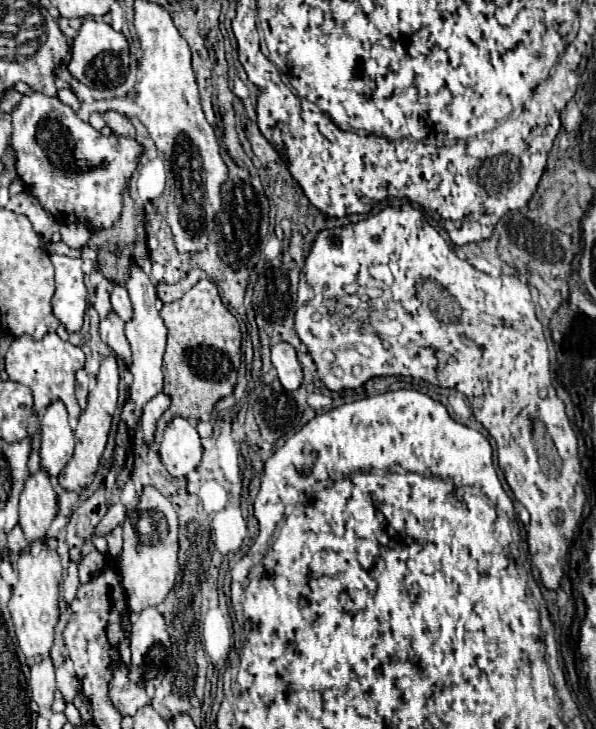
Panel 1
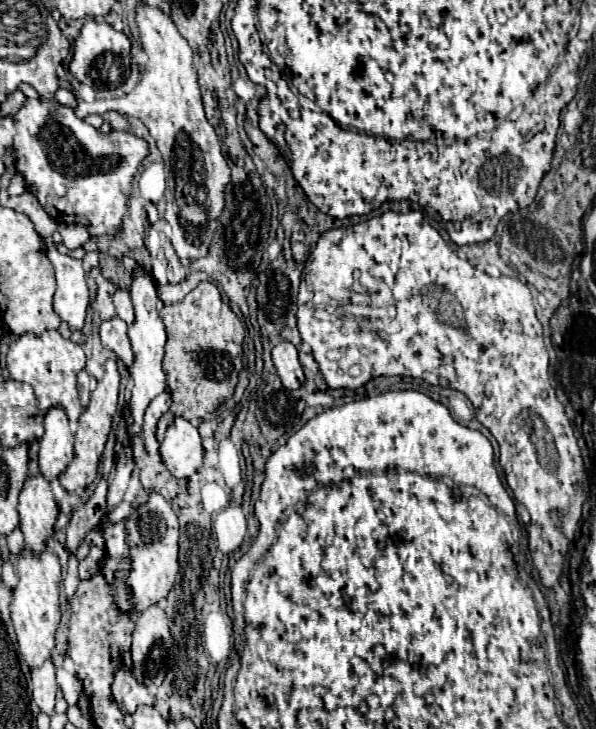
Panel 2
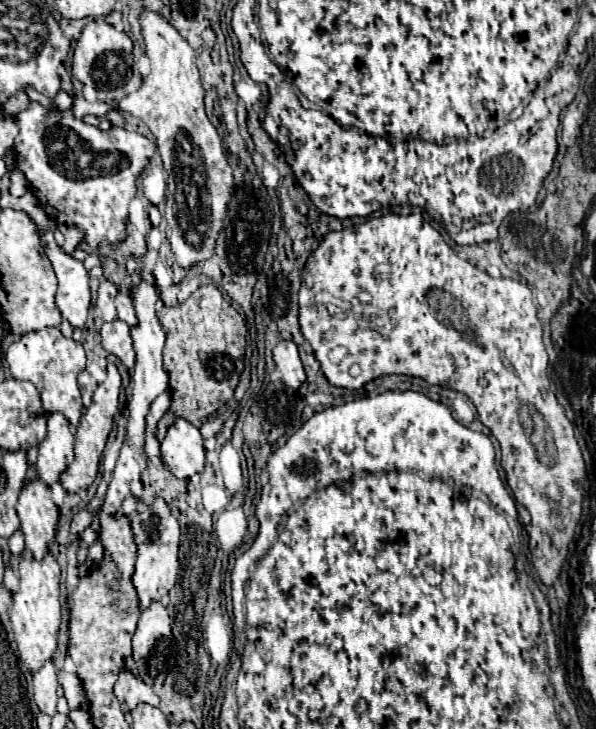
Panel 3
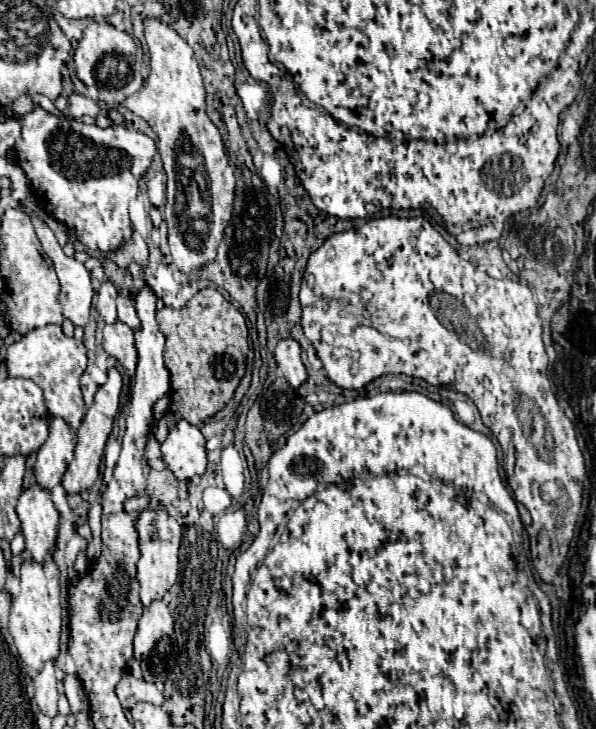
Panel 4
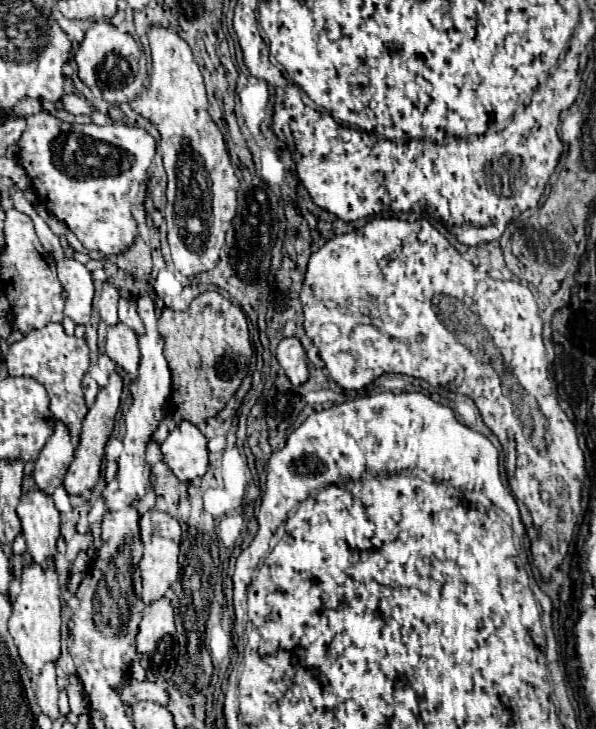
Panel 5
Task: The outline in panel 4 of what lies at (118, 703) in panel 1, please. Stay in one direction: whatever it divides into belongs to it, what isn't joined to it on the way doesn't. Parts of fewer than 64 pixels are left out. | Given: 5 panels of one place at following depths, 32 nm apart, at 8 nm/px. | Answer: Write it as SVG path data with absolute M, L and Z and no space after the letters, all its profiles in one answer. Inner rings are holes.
M132 674L122 676L120 684L116 686L116 694L126 710L136 702L152 702L156 706L164 704L162 690L158 690L154 684L148 684L146 680L136 680Z

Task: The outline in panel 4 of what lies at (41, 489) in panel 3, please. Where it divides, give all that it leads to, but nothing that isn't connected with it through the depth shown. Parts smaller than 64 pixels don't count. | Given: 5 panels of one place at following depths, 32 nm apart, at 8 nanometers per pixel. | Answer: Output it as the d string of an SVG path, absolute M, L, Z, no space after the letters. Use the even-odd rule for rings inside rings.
M40 486L24 490L16 512L22 522L26 550L42 564L44 558L52 554L58 536L58 510L54 508L50 492Z

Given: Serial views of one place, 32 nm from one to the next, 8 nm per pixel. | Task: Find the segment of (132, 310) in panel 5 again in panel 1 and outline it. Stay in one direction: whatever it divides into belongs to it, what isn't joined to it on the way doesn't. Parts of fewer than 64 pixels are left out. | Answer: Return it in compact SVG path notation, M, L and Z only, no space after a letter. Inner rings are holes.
M116 286L114 292L112 292L112 296L110 296L110 300L112 300L114 312L116 312L124 322L128 322L128 320L132 318L132 304L130 304L130 298L128 298L126 288Z

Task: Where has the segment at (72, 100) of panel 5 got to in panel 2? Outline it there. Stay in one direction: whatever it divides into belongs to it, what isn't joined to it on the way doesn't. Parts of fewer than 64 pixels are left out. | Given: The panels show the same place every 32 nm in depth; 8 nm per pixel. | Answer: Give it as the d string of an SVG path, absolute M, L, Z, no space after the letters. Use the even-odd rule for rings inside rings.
M140 4L136 22L144 52L148 54L148 70L142 84L138 84L136 90L126 98L96 100L92 104L78 100L74 112L78 118L86 118L88 114L102 116L108 110L116 110L120 114L136 116L146 124L168 170L166 222L172 228L170 242L180 264L186 266L192 260L206 256L210 250L224 210L224 194L226 186L230 184L230 166L222 156L220 138L204 116L198 74L192 64L192 48L180 36L172 20L158 8Z

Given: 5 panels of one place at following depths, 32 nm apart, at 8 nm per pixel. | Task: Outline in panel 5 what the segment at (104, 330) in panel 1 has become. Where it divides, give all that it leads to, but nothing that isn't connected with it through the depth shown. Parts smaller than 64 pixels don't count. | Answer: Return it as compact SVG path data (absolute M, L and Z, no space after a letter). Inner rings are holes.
M116 324L116 326L108 328L106 354L124 372L128 372L130 376L138 376L138 366L140 366L138 338L136 338L136 334L128 326Z

